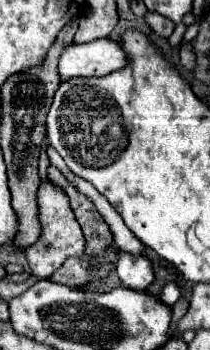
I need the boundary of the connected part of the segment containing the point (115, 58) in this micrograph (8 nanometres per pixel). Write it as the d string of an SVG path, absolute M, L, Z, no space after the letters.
M101 38L87 44L69 44L59 58L61 80L101 78L129 66L129 54L121 44Z

